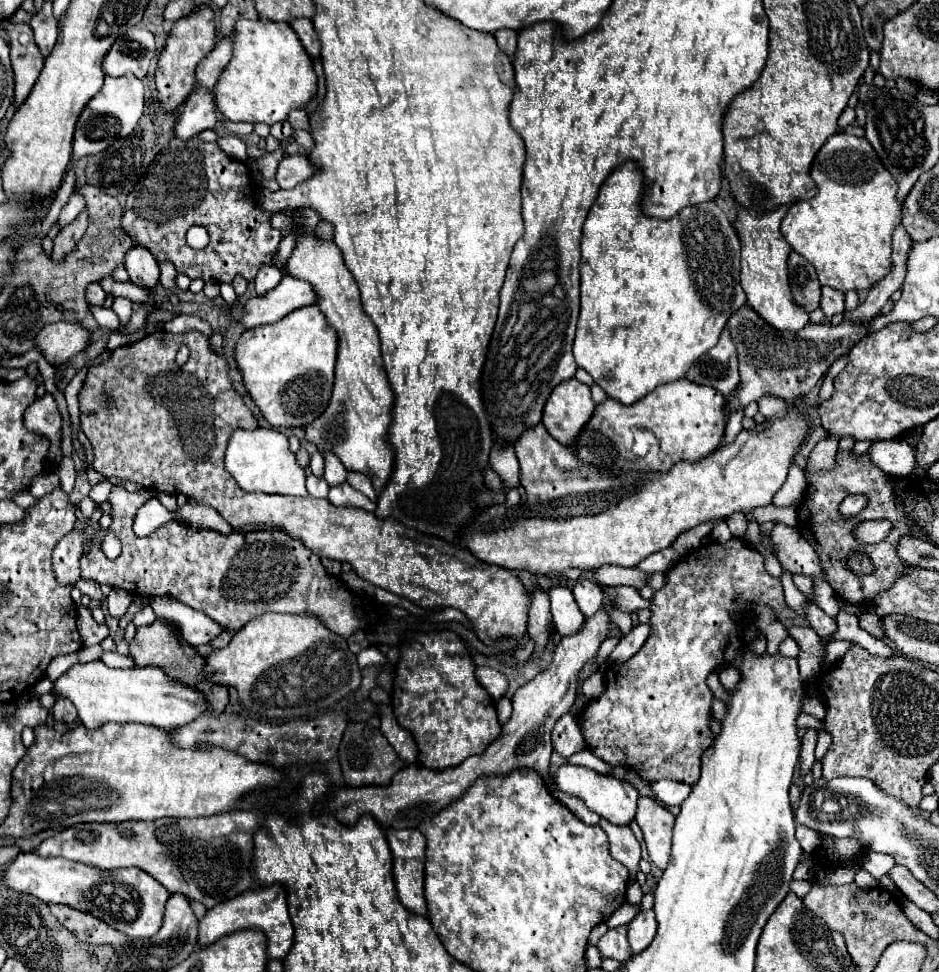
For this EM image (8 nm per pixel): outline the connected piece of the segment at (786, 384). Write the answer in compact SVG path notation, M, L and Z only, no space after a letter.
M751 306L739 308L727 322L727 330L737 348L739 358L739 374L741 382L733 390L731 398L727 400L725 414L745 410L749 402L757 402L763 396L777 396L785 402L799 402L825 372L831 364L853 344L857 344L865 334L865 326L849 328L849 324L841 322L839 326L827 324L807 324L797 332L777 330L769 322L765 322Z

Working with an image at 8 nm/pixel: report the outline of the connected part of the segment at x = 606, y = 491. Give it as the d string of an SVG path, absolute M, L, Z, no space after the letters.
M793 408L791 412L787 412L787 416L783 420L771 420L767 422L765 426L757 426L753 432L747 432L743 430L737 440L733 444L729 444L727 448L723 450L715 450L713 454L705 457L705 460L701 460L699 464L689 464L689 462L679 462L675 464L675 468L671 468L669 474L657 474L657 472L651 472L651 474L627 474L623 480L619 478L609 478L607 474L599 474L597 468L593 466L587 466L587 464L581 464L575 456L571 456L571 452L567 452L567 448L563 444L559 444L547 430L543 424L537 424L533 428L527 428L515 442L515 454L519 458L519 464L521 464L521 486L525 488L527 492L527 504L521 508L517 508L515 512L505 512L505 508L489 508L487 512L483 512L475 522L473 526L465 528L463 532L463 544L483 562L489 562L489 564L497 564L497 566L503 566L503 568L517 568L517 570L529 570L529 572L541 572L541 574L549 574L549 572L563 572L567 568L581 568L581 570L591 570L591 568L599 568L603 564L617 564L617 566L635 566L637 562L641 562L643 558L647 558L649 554L653 552L659 552L663 548L667 548L679 532L683 530L689 530L689 528L695 528L697 524L703 524L711 518L725 518L729 516L731 512L743 512L743 510L749 510L749 508L755 508L755 506L765 506L765 504L771 504L771 498L775 496L775 492L785 484L785 478L787 478L787 470L789 470L789 464L793 460L793 456L797 454L799 446L805 442L805 436L807 436L807 422L803 418L803 414Z

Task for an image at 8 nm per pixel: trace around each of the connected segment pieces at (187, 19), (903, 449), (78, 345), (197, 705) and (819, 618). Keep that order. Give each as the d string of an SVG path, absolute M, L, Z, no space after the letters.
M197 6L189 16L183 16L175 22L169 32L167 44L159 54L155 84L159 90L159 100L167 110L173 110L185 102L185 98L193 92L195 68L197 64L215 48L215 14L209 6Z
M875 440L867 454L871 462L889 476L909 476L915 466L915 448L905 440Z
M49 324L33 342L51 366L61 366L87 346L87 332L79 324Z
M101 660L87 662L87 664L73 664L65 674L61 674L53 682L51 690L53 698L67 698L77 708L81 722L87 728L97 728L97 724L117 722L141 722L151 724L157 728L177 728L187 722L193 722L201 714L205 714L207 704L203 694L195 688L171 682L161 668L145 666L145 668L109 668Z
M805 604L805 606L803 606L803 612L805 612L805 620L809 622L809 626L811 626L821 638L825 638L825 636L829 636L829 634L833 634L833 632L837 630L835 620L831 620L821 608L809 608L809 604Z

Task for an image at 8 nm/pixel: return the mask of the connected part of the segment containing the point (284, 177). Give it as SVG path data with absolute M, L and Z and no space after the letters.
M295 154L295 156L285 156L275 172L275 180L283 190L295 188L299 182L307 180L313 174L313 166L309 164L307 156Z

